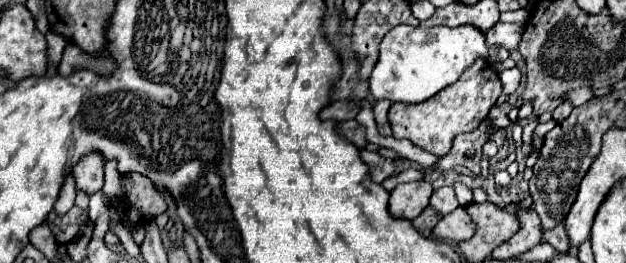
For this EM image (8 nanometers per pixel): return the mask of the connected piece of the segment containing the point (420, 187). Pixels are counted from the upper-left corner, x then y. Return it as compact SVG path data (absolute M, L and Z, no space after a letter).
M413 181L413 183L401 183L397 189L391 191L389 199L389 211L393 217L401 219L415 219L431 199L433 187L429 181Z

